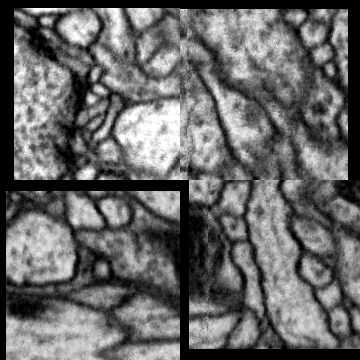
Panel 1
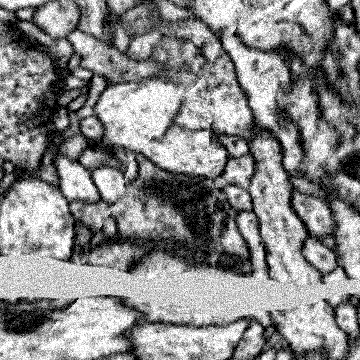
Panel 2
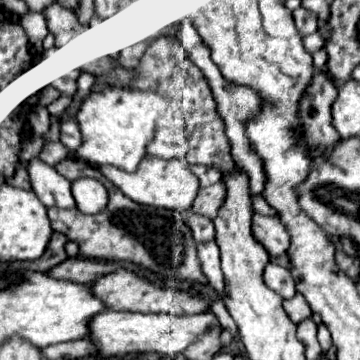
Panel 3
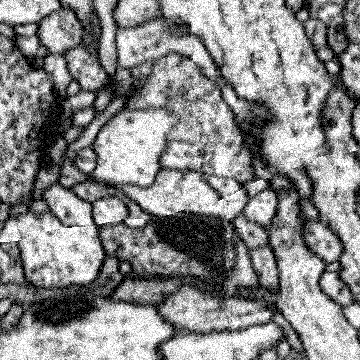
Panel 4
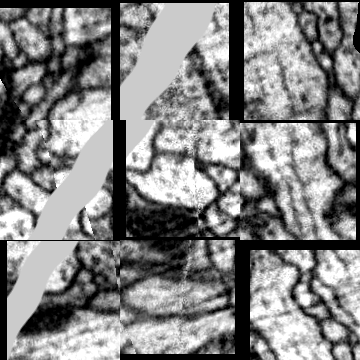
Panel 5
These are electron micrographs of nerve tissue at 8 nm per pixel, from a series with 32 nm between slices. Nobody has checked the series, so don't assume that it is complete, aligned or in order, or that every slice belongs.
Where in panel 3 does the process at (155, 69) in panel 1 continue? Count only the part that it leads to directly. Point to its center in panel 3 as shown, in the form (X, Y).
(129, 57)

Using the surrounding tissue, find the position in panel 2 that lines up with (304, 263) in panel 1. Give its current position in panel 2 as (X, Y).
(309, 244)

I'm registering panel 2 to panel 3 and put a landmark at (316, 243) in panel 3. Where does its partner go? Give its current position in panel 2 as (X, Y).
(356, 220)

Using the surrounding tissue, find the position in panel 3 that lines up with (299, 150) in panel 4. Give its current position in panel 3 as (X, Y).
(280, 139)

